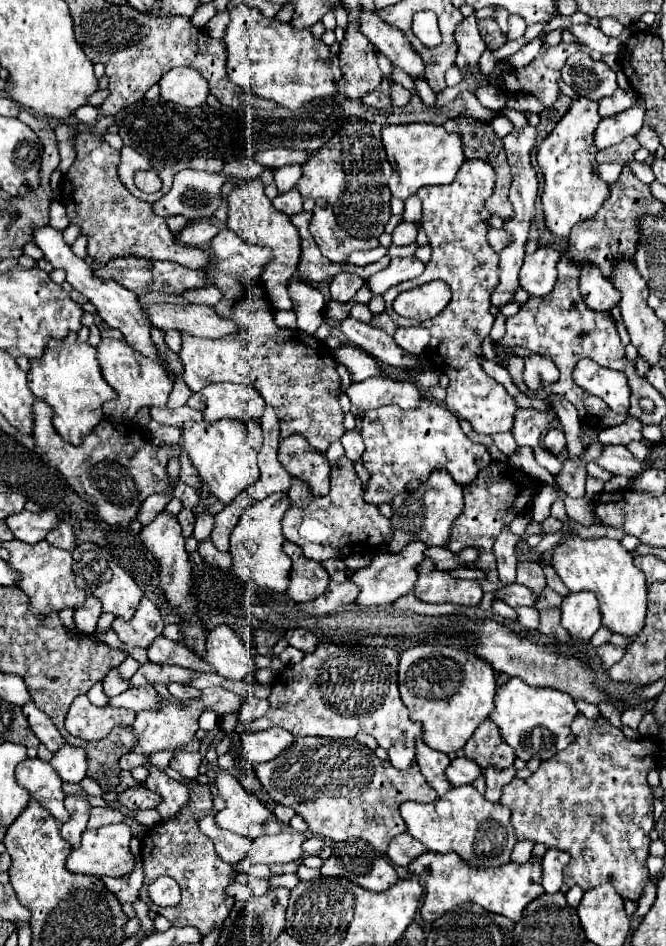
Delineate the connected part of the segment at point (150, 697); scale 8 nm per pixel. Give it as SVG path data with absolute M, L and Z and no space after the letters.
M146 684L142 688L128 688L126 692L110 698L108 702L110 706L114 708L128 708L128 710L134 710L134 712L140 712L140 710L150 710L150 708L156 708L158 704L158 694L154 690L154 686Z

